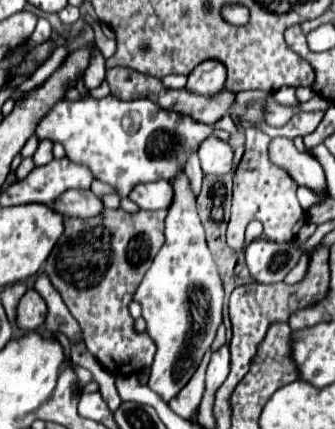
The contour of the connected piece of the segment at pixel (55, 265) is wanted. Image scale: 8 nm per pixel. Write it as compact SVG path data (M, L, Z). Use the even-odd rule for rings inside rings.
M104 208L98 216L86 220L66 218L64 232L44 264L52 286L82 326L88 350L114 376L138 374L152 364L156 352L156 344L146 332L134 332L128 304L164 244L164 218L166 212L162 210L138 210L130 214L122 208Z

